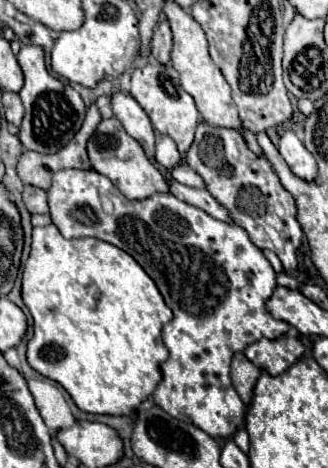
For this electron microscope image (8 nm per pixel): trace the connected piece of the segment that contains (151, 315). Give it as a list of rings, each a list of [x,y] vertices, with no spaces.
[[[54,223],[46,225],[46,227],[34,227],[32,251],[30,251],[30,257],[26,261],[26,269],[24,269],[24,277],[22,277],[22,299],[24,299],[28,311],[34,319],[34,337],[28,341],[28,363],[30,363],[30,367],[34,371],[38,371],[40,375],[60,383],[70,393],[70,397],[72,397],[72,401],[76,403],[78,409],[82,409],[86,413],[100,413],[100,415],[130,415],[132,411],[138,409],[138,405],[142,401],[146,401],[152,395],[156,385],[162,381],[160,365],[168,359],[168,349],[162,343],[160,331],[168,321],[172,321],[172,311],[164,303],[154,281],[146,275],[146,271],[126,251],[122,251],[122,249],[118,249],[118,247],[106,243],[106,241],[94,239],[94,237],[64,239]]]

